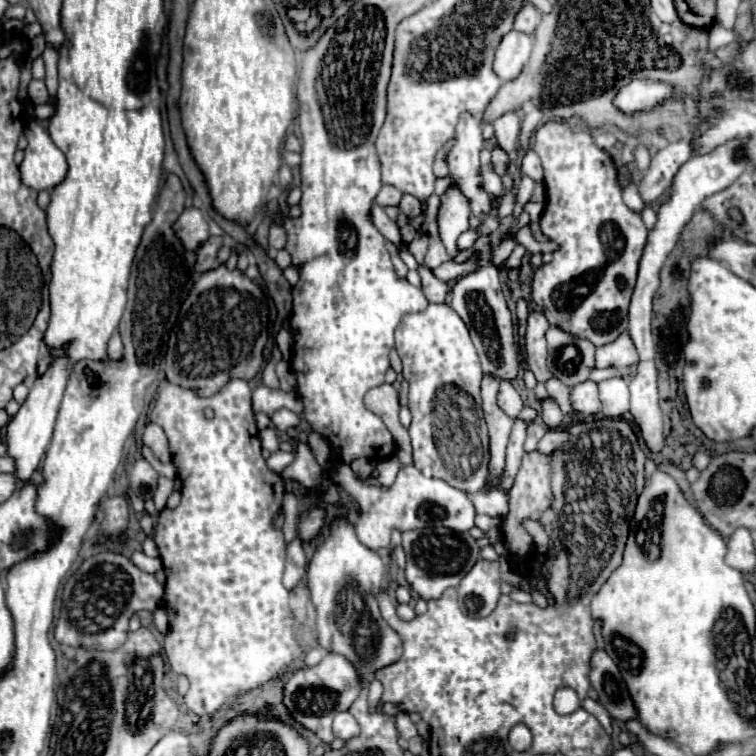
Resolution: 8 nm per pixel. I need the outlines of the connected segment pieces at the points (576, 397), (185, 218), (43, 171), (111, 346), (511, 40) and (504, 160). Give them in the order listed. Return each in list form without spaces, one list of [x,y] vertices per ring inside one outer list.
[[[584,381],[576,385],[570,393],[572,405],[578,413],[584,415],[596,415],[600,411],[600,399],[598,399],[598,385],[594,381]]]
[[[186,207],[180,219],[174,223],[174,231],[188,249],[198,249],[200,243],[204,243],[210,237],[208,221],[204,219],[198,207]]]
[[[30,121],[24,133],[28,139],[24,161],[20,165],[20,175],[24,185],[36,191],[54,189],[58,183],[64,181],[68,173],[68,163],[64,153],[52,143],[46,129],[40,127],[36,121]]]
[[[112,333],[110,341],[108,341],[108,357],[110,359],[120,359],[122,357],[122,341],[120,341],[120,335]]]
[[[510,31],[498,51],[496,51],[496,59],[494,59],[494,73],[506,83],[506,81],[514,81],[514,77],[518,77],[518,73],[524,69],[524,65],[528,63],[530,57],[530,49],[532,49],[532,39],[524,33],[518,31]]]
[[[494,147],[492,149],[492,163],[494,163],[496,173],[504,175],[506,173],[506,165],[508,165],[508,155],[500,147]]]

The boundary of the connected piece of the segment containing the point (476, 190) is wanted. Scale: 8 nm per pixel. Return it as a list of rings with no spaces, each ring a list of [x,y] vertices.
[[[464,113],[458,121],[456,133],[454,133],[454,147],[450,149],[450,153],[446,155],[446,163],[452,175],[452,183],[462,191],[462,195],[470,201],[470,229],[478,229],[482,225],[482,221],[488,217],[490,213],[490,199],[488,193],[484,191],[484,181],[480,175],[480,149],[482,149],[482,121],[480,117],[472,117],[468,113]]]

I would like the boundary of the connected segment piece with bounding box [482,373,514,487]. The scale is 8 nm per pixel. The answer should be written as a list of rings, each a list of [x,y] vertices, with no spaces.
[[[484,373],[482,409],[484,409],[484,417],[488,423],[488,431],[490,431],[490,481],[492,481],[492,487],[496,487],[498,475],[504,469],[506,443],[510,437],[510,429],[514,425],[514,419],[506,417],[506,413],[502,413],[502,409],[496,403],[498,385],[500,383],[498,383],[498,377],[494,377],[494,373]]]

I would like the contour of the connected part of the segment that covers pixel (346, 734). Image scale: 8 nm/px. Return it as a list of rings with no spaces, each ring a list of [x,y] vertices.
[[[348,711],[338,713],[338,715],[334,717],[332,729],[334,729],[334,735],[340,737],[340,739],[344,739],[344,741],[348,741],[348,739],[352,739],[352,737],[356,737],[356,735],[360,733],[358,721],[356,721]]]

